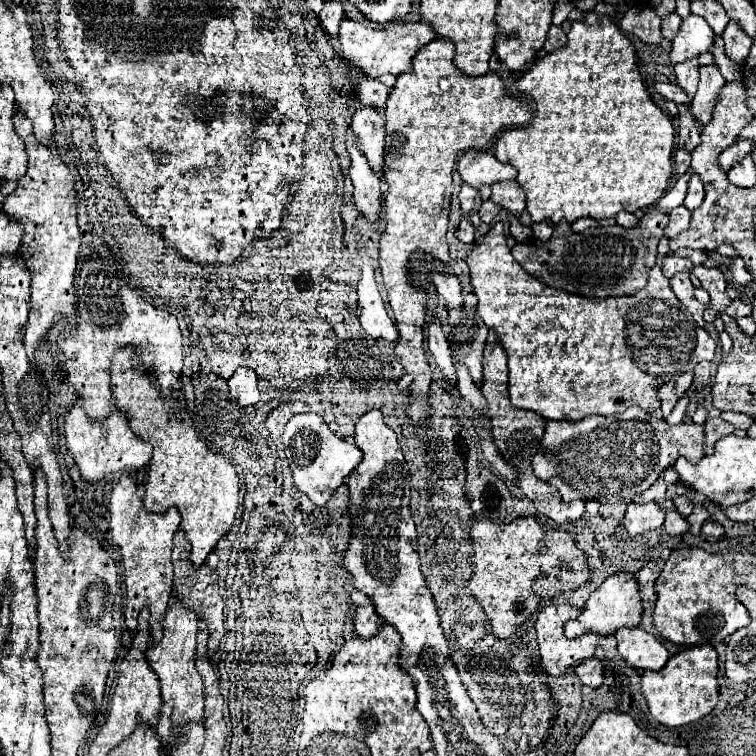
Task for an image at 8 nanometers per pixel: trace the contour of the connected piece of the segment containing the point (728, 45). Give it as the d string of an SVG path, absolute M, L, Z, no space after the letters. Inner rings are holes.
M729 23L727 29L723 31L723 41L725 41L725 53L727 57L731 57L735 63L743 63L749 55L749 47L753 43L753 39L741 31L741 27L737 27L737 23Z

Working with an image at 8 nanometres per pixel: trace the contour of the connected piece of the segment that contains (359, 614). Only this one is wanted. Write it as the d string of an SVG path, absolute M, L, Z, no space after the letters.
M369 603L369 605L359 605L355 615L353 615L353 625L355 625L355 633L359 637L373 637L381 625L381 617L375 613L375 607Z

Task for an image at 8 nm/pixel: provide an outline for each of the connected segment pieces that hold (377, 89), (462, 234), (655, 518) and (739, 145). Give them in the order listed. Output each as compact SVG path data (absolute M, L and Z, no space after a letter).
M361 77L359 83L357 83L357 97L363 105L373 105L373 107L383 109L387 95L389 95L389 89L375 79Z
M463 215L461 223L459 223L459 229L457 229L457 239L463 241L463 243L473 243L473 235L475 235L473 223L469 221L469 217Z
M629 503L623 525L631 537L663 525L665 511L657 503Z
M737 139L733 145L729 145L729 147L719 155L719 163L721 163L723 171L727 171L727 169L733 167L735 163L739 163L751 149L753 149L753 139Z

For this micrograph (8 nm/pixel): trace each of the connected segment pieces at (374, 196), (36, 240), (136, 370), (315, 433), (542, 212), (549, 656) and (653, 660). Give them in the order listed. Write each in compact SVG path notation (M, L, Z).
M351 125L345 131L345 143L347 143L347 153L351 157L351 181L355 187L353 199L357 209L377 227L381 221L381 195L383 195L383 185L377 173L369 167L365 155L357 147L357 135L353 133Z
M21 111L15 113L15 129L25 141L29 155L27 175L19 179L17 189L5 199L3 213L23 223L21 255L31 273L31 311L25 325L25 345L29 359L37 353L49 331L65 333L75 319L73 277L77 269L77 253L81 233L77 227L77 203L75 203L75 179L69 173L61 157L51 155L47 147L41 147L33 135L33 127Z
M129 347L117 351L113 357L111 391L133 433L153 447L143 505L149 513L163 515L171 507L181 513L181 531L185 531L191 543L191 561L195 569L199 569L217 541L225 537L231 527L239 525L245 495L241 477L227 457L211 451L197 437L193 415L187 409L185 395L181 395L179 381L169 395L159 391L155 375L143 373L143 369L135 365L135 353Z
M301 413L295 415L283 431L283 443L295 443L295 453L309 453L309 465L293 469L293 481L315 505L323 507L335 489L343 483L343 479L361 463L361 449L355 443L335 437L323 419L315 413Z
M589 13L587 21L573 21L571 31L567 33L567 45L547 53L543 57L539 57L533 67L529 71L525 71L519 79L515 79L513 87L517 89L519 95L523 95L525 99L529 99L533 103L533 117L529 121L527 127L519 127L517 131L505 131L495 145L495 157L499 163L509 163L513 165L519 175L517 175L517 183L523 187L525 195L527 195L527 211L531 215L531 219L535 223L543 221L543 219L551 219L553 223L559 223L561 219L565 219L567 223L573 223L581 217L593 217L593 219L605 219L605 217L615 217L619 211L637 211L637 209L645 209L649 205L653 205L657 199L661 199L661 195L665 195L667 191L667 183L669 177L673 173L673 143L675 143L675 131L671 121L667 119L667 115L653 103L653 99L649 97L643 79L639 75L637 67L637 57L635 57L635 49L631 45L631 41L619 31L619 27L607 17L607 15L597 15L597 13Z
M549 605L549 607L543 607L537 621L535 621L535 631L537 631L537 643L539 643L539 651L541 651L541 665L543 669L553 675L553 677L559 677L563 675L569 667L577 665L581 659L587 659L587 657L593 657L595 649L598 647L599 637L597 633L585 634L579 638L567 639L563 635L563 625L565 621L569 619L575 619L579 615L579 609L571 607L571 605Z
M621 627L617 633L617 649L619 655L637 669L661 669L667 659L669 651L659 643L651 633L643 631L641 627Z

